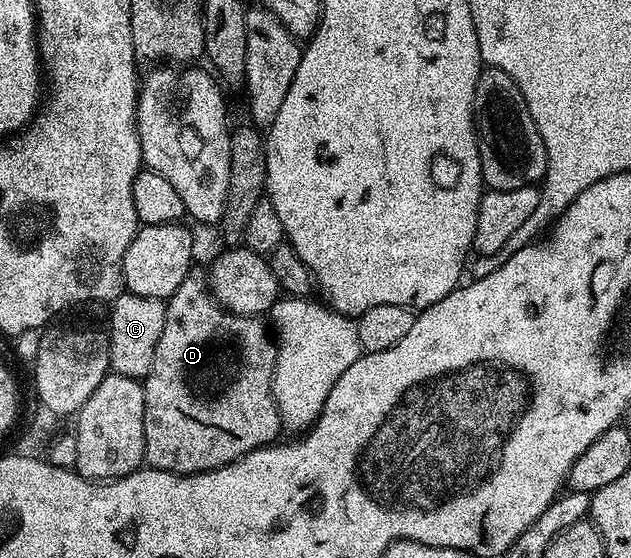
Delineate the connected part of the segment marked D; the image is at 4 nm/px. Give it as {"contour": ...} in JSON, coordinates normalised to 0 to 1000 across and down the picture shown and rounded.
{"contour":[[[300,487],[295,500],[276,522],[276,529],[263,539],[263,579],[257,579],[257,608],[250,608],[250,622],[244,622],[244,651],[235,674],[227,677],[228,694],[228,823],[242,841],[261,841],[271,848],[331,848],[336,841],[350,841],[353,833],[371,830],[379,819],[401,812],[433,796],[447,776],[444,738],[437,717],[431,711],[431,659],[437,656],[437,613],[423,581],[417,582],[412,568],[387,568],[380,561],[363,561],[344,543],[331,518],[322,487]]]}

